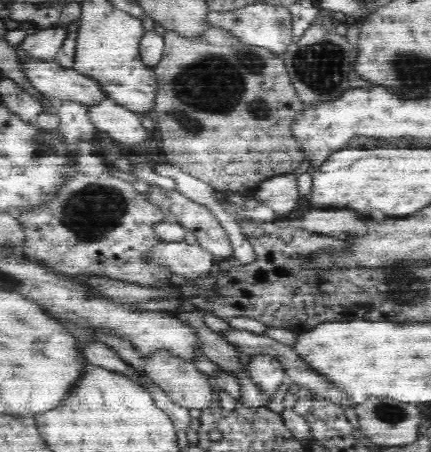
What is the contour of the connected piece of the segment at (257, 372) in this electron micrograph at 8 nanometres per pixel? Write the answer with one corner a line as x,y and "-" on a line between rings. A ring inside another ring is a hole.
256,355
248,363
248,378
264,397
276,394
284,374
282,364
270,355

